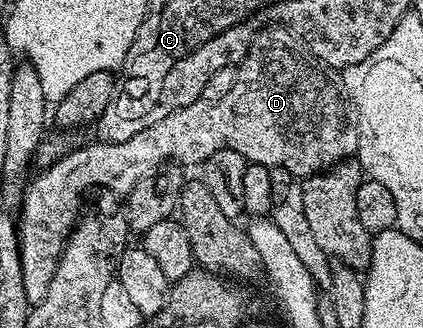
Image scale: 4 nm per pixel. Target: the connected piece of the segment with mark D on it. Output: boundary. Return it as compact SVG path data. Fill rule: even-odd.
M269 26L261 28L252 37L248 55L240 61L236 81L226 98L197 102L174 110L162 118L162 122L154 122L154 126L122 142L95 143L84 144L73 152L65 151L60 159L36 174L40 176L33 175L28 181L24 199L18 208L18 231L22 282L26 282L29 305L34 306L46 298L46 290L50 290L50 278L54 278L60 255L72 235L72 229L81 219L80 203L91 188L105 184L112 192L127 194L134 190L140 179L151 176L169 162L181 166L200 166L206 158L210 158L210 154L223 148L242 154L249 164L264 164L271 169L285 168L293 178L307 178L325 168L333 168L342 160L355 157L360 151L360 126L356 123L352 102L344 90L341 77L321 66L316 56L309 52L307 44L295 32L283 26Z

